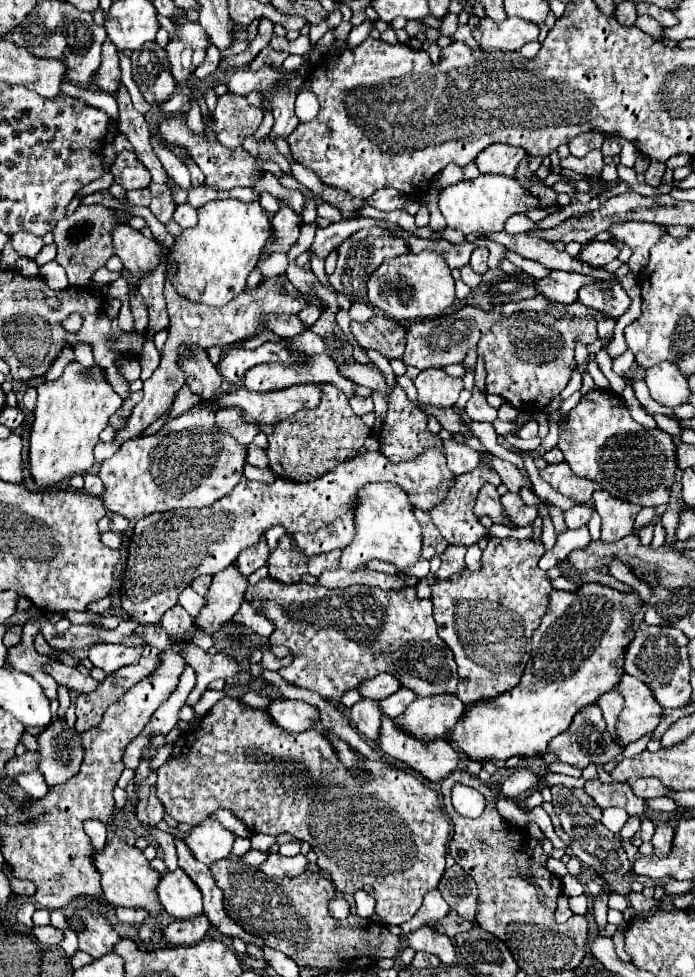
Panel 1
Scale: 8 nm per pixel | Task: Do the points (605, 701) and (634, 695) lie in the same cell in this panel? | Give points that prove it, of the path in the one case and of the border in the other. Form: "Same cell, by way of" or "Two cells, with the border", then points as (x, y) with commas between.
Two cells, with the border (616, 740), (615, 728), (617, 718), (624, 706), (624, 698), (621, 696), (621, 693), (618, 693), (617, 687)

